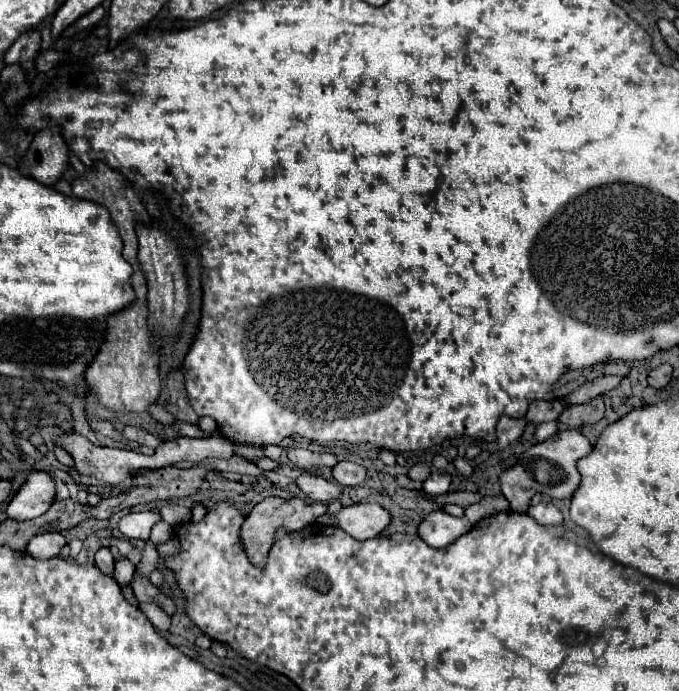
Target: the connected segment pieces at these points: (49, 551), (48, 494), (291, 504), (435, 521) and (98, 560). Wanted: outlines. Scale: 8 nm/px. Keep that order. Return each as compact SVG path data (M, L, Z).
M43 533L43 535L35 535L29 541L27 553L33 555L35 559L51 559L59 555L63 545L65 545L65 537L61 533Z
M33 471L27 475L25 483L13 495L7 505L9 519L35 519L43 515L55 499L55 483L51 477L45 477L43 471Z
M267 497L265 501L261 501L259 505L253 507L253 511L247 515L243 527L241 527L241 539L243 539L243 545L245 545L245 551L247 551L247 557L249 561L255 565L255 567L265 567L267 563L267 553L273 545L273 539L275 539L275 529L283 527L287 531L299 531L303 529L305 525L311 525L315 523L315 519L323 513L327 513L327 505L329 503L305 503L303 499L295 497L295 499L281 499L281 497Z
M439 509L423 517L423 521L417 527L417 533L427 545L443 549L451 545L459 535L465 535L469 529L471 523L467 521L467 517L453 517Z
M103 547L103 549L99 549L99 551L95 553L95 565L97 565L101 571L105 571L105 575L113 575L115 559L113 559L113 555L111 555L111 551L109 551L107 547Z

